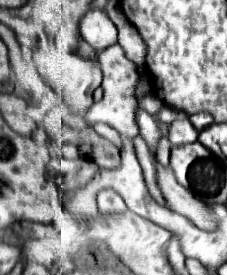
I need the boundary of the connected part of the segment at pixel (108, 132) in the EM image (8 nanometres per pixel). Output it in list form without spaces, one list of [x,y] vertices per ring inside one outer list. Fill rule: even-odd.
[[[94,124],[94,130],[100,134],[100,136],[104,136],[104,138],[108,138],[118,150],[122,150],[122,140],[120,140],[120,134],[112,128],[112,126],[106,126],[106,124]]]

